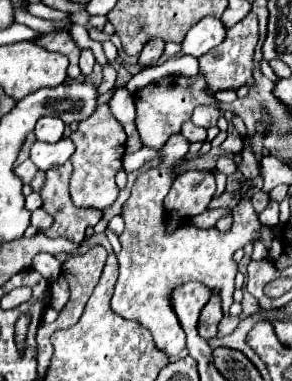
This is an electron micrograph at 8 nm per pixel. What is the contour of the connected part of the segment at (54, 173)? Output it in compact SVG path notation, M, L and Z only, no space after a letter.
M69 161L65 165L49 169L39 195L43 197L43 209L55 219L47 235L65 237L75 243L81 243L85 239L85 229L95 227L103 217L103 211L75 207L69 195L69 177L71 177Z

